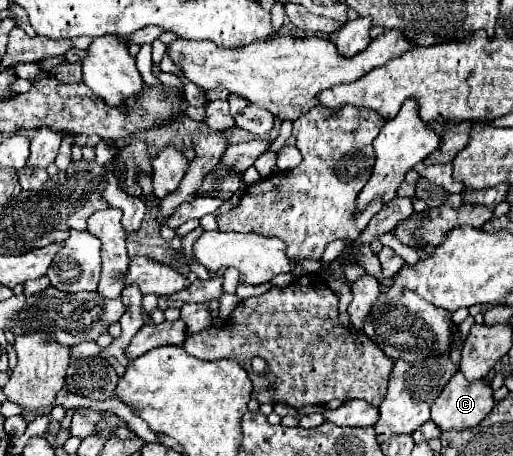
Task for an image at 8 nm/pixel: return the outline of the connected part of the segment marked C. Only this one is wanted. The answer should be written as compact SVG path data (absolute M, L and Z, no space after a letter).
M457 372L431 406L431 420L441 430L465 430L477 426L493 406L493 388L485 378L469 382Z

